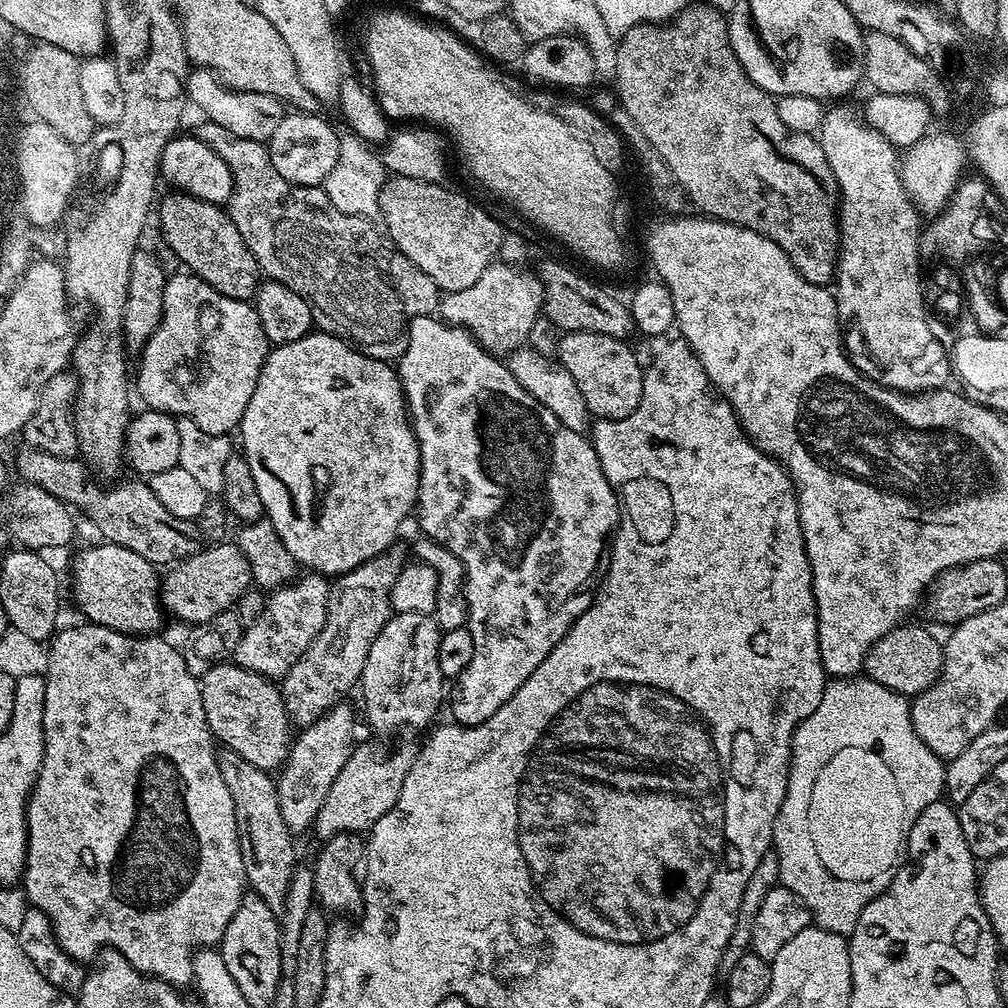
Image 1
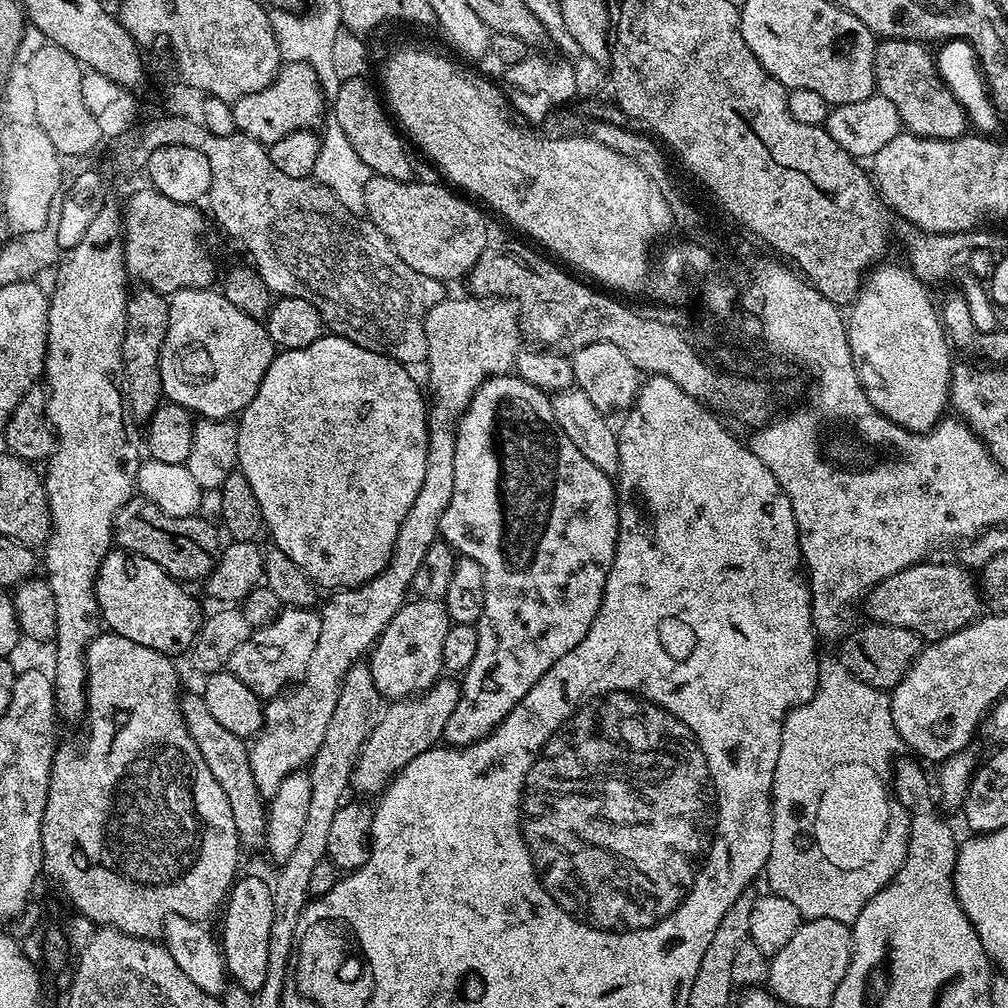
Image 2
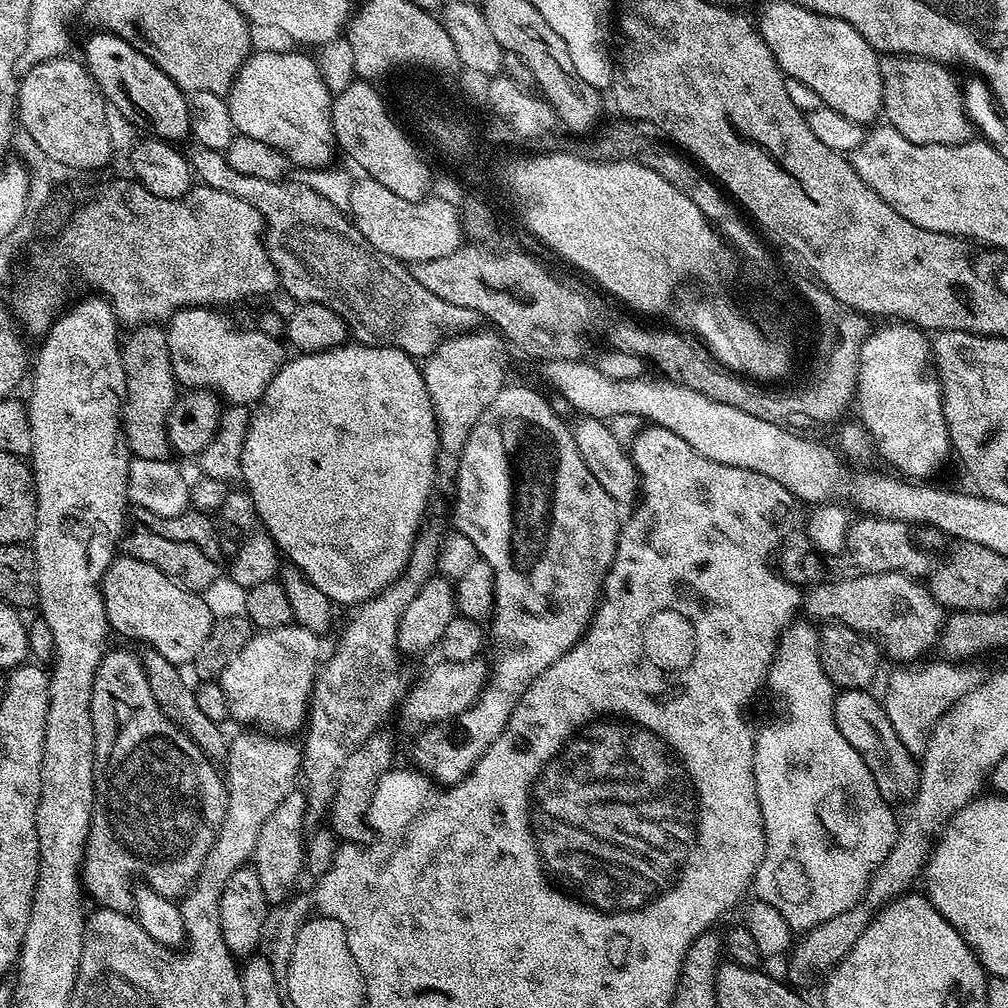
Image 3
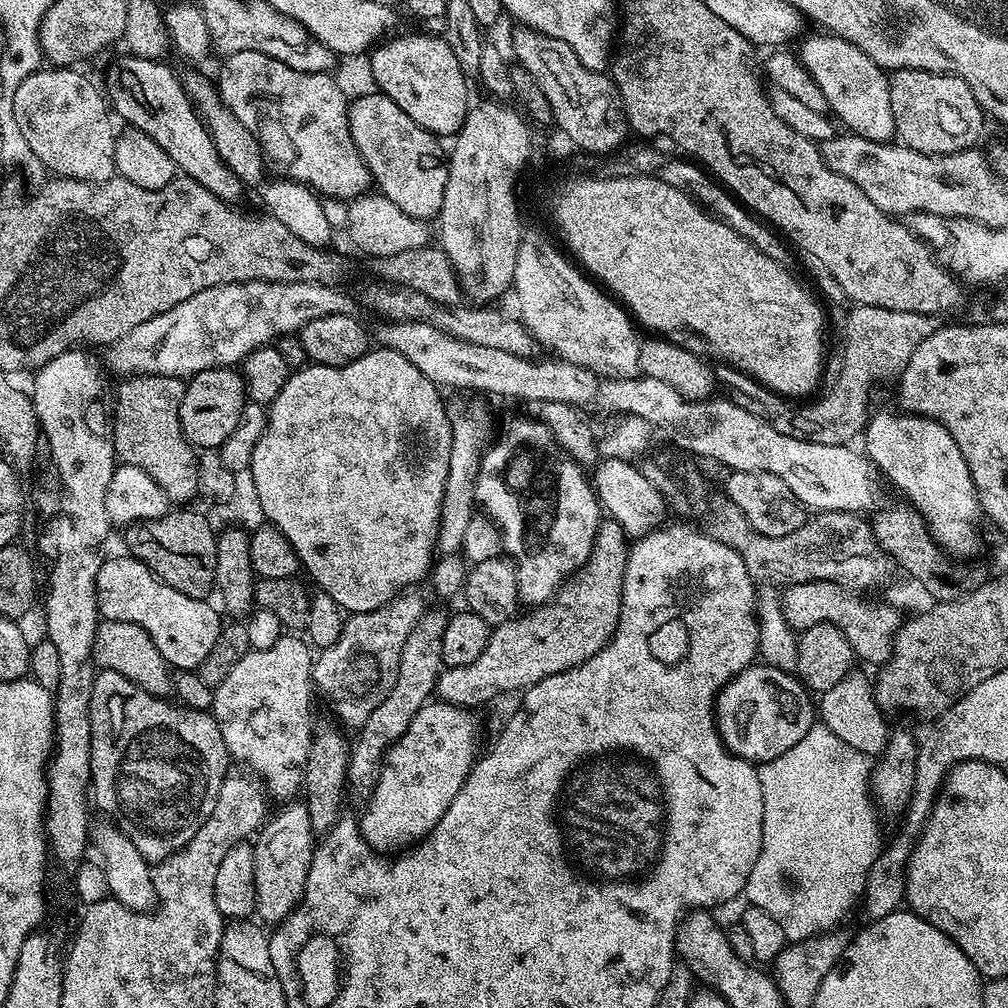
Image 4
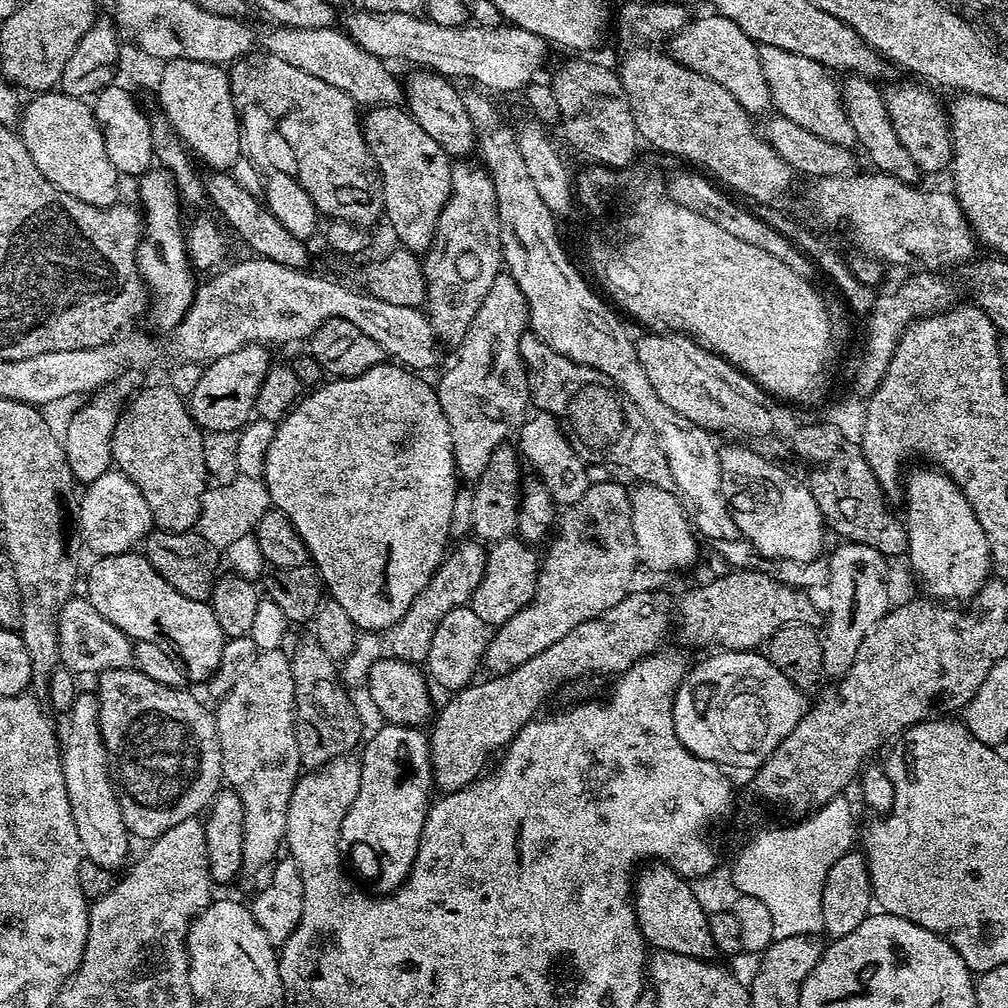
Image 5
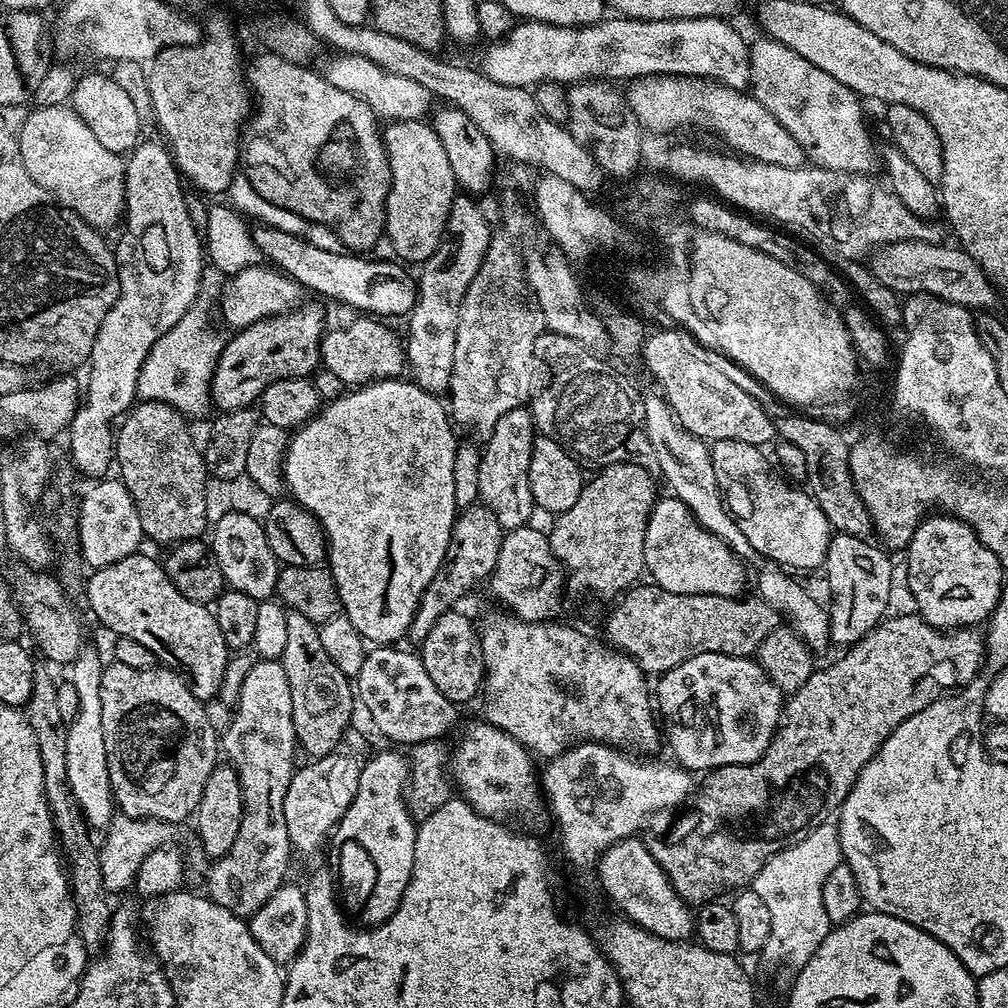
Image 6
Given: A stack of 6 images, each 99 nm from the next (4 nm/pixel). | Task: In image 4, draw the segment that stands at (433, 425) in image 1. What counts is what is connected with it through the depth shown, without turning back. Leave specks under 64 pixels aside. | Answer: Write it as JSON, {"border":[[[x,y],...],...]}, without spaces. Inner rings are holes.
{"border":[[[516,416],[513,420],[506,421],[504,428],[508,432],[502,433],[501,436],[499,433],[499,435],[489,443],[488,447],[484,449],[484,457],[480,460],[480,469],[478,470],[478,478],[476,479],[476,502],[486,513],[488,519],[496,525],[500,534],[500,543],[503,551],[506,553],[507,559],[513,561],[516,565],[518,594],[520,595],[519,603],[521,605],[528,604],[524,606],[539,606],[548,603],[548,601],[559,592],[565,580],[567,580],[569,576],[573,576],[575,572],[580,571],[580,567],[588,561],[588,555],[592,552],[592,547],[596,541],[596,531],[600,529],[602,523],[602,505],[600,501],[596,499],[596,489],[591,479],[586,475],[585,469],[577,464],[572,457],[556,443],[552,432],[543,421],[539,418],[533,418],[532,416],[531,418],[528,416]],[[429,702],[414,714],[414,718],[406,732],[390,747],[380,766],[380,773],[372,794],[363,805],[364,813],[359,813],[358,827],[360,835],[371,848],[381,854],[396,854],[420,843],[438,826],[442,814],[454,802],[456,795],[462,790],[466,778],[472,772],[478,759],[476,739],[480,736],[480,728],[471,711],[466,708],[456,708],[443,702]]]}

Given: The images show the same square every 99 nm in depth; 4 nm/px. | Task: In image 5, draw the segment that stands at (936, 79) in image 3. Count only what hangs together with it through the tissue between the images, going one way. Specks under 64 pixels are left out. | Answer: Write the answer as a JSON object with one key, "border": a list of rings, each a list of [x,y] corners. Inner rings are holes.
{"border":[[[920,82],[912,83],[916,84],[892,84],[883,89],[886,108],[890,110],[890,122],[894,122],[894,130],[902,146],[906,146],[910,158],[914,158],[914,166],[918,166],[921,173],[940,172],[943,168],[945,171],[952,163],[952,125],[949,113],[931,92],[931,87]]]}

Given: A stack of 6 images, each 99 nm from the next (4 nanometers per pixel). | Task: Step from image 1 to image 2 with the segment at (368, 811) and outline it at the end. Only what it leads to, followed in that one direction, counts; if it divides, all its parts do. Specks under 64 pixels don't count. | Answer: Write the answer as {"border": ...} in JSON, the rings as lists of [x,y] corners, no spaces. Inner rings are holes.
{"border":[[[441,678],[431,684],[419,696],[407,696],[404,700],[393,700],[380,713],[374,730],[362,746],[360,757],[352,771],[351,787],[361,792],[361,797],[379,797],[399,772],[418,754],[428,752],[441,743],[446,722],[458,706],[460,685],[455,679]],[[448,679],[448,680],[447,680]],[[453,680],[453,681],[452,681]]]}

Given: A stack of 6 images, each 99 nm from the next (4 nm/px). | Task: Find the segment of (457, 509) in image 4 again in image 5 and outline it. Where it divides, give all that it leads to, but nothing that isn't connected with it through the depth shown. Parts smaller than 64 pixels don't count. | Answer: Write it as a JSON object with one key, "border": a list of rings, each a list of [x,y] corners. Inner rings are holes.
{"border":[[[509,274],[496,276],[486,298],[478,306],[472,321],[468,323],[466,334],[458,346],[457,352],[460,353],[457,354],[452,369],[440,381],[435,381],[436,397],[450,426],[456,470],[463,479],[465,476],[472,482],[479,481],[494,450],[507,441],[504,439],[507,438],[508,431],[512,427],[515,429],[522,425],[529,415],[528,403],[532,400],[532,392],[528,389],[529,369],[520,357],[520,339],[529,328],[527,299],[519,289],[518,282]]]}

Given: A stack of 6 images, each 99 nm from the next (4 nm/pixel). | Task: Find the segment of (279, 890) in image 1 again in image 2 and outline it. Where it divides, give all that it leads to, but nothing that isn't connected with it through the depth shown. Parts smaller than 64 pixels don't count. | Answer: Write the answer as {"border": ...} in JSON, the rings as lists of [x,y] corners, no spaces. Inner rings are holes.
{"border":[[[188,691],[183,693],[180,699],[180,713],[183,716],[183,721],[186,722],[191,738],[194,739],[194,744],[198,746],[199,753],[202,758],[205,758],[210,774],[214,775],[214,780],[218,782],[218,786],[221,786],[226,794],[241,845],[252,848],[263,847],[265,845],[267,807],[257,788],[257,783],[254,782],[253,771],[250,770],[247,741],[243,737],[231,733],[226,726],[219,725],[214,714],[211,714],[207,709],[201,693],[194,694],[188,693]]]}

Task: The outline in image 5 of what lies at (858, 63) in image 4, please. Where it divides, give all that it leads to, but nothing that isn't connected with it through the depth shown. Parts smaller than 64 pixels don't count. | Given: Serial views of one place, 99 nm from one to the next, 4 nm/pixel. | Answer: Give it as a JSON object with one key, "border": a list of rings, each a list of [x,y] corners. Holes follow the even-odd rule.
{"border":[[[849,75],[845,80],[848,81],[842,84],[844,109],[850,126],[854,126],[856,144],[864,147],[865,154],[872,159],[872,164],[876,167],[873,169],[885,176],[892,176],[901,184],[919,185],[922,173],[918,166],[914,166],[914,158],[910,158],[906,146],[902,146],[894,130],[894,122],[890,122],[890,110],[886,108],[883,91],[867,76]]]}

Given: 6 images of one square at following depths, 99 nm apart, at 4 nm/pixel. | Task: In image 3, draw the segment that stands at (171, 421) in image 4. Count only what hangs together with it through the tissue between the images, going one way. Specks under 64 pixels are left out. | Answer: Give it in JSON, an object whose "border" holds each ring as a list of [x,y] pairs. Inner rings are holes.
{"border":[[[159,323],[138,324],[122,340],[120,357],[126,374],[122,436],[135,458],[166,460],[170,456],[168,412],[176,404],[178,385],[168,353],[168,334]]]}

